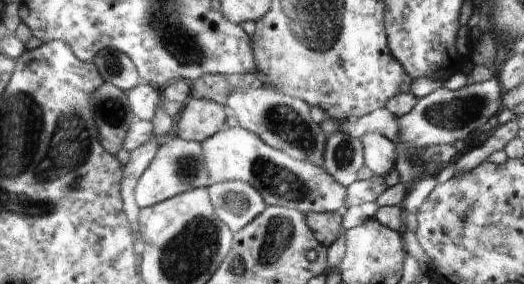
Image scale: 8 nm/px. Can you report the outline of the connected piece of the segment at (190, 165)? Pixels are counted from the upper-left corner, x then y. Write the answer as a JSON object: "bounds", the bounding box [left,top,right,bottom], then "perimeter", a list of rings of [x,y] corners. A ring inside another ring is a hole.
{"bounds":[137,138,209,208],"perimeter":[[[175,138],[171,144],[165,144],[157,158],[153,160],[151,168],[145,172],[145,176],[141,178],[139,186],[137,186],[137,200],[141,208],[147,206],[155,206],[163,200],[175,198],[191,188],[199,188],[199,186],[209,186],[209,166],[205,164],[205,156],[203,156],[203,146],[199,142],[187,142],[183,138]]]}

